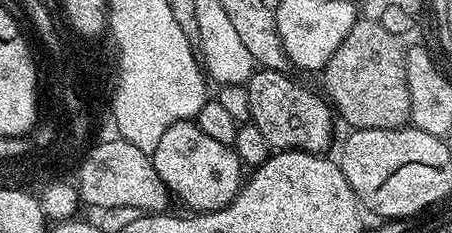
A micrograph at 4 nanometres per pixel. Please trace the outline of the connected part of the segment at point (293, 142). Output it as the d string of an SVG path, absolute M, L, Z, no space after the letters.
M261 67L253 72L246 82L251 109L250 121L262 131L266 143L273 150L297 149L303 153L327 154L332 145L333 110L319 92L311 93L306 86L299 85L288 75L284 71Z

